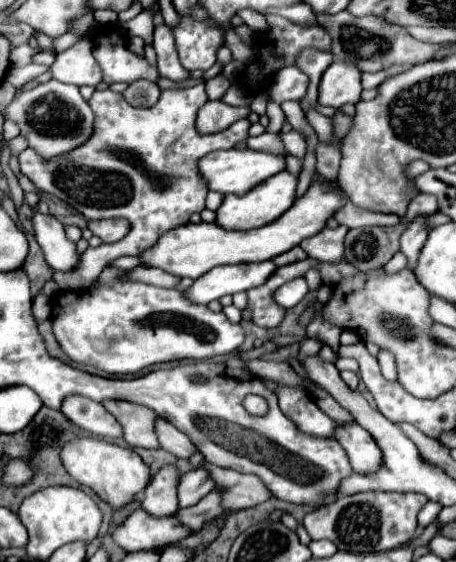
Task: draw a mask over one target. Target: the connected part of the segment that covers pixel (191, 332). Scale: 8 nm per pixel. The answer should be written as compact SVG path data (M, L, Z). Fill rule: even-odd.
M107 266L97 278L97 286L85 294L59 292L51 302L53 334L61 350L77 364L95 366L109 374L137 374L143 368L161 362L177 360L207 360L219 354L229 354L243 344L243 328L231 324L223 312L211 312L207 306L193 304L179 290L157 288L143 282L125 280L125 270Z

